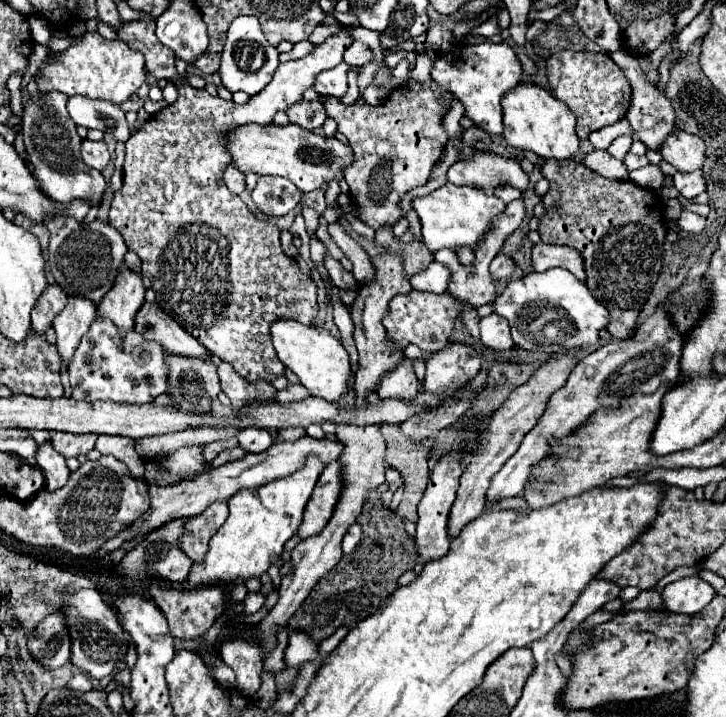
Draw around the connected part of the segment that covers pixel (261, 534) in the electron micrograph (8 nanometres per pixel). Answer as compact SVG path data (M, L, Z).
M308 456L306 464L294 476L274 480L262 488L246 488L228 500L230 516L210 540L210 550L202 564L194 564L186 580L186 588L202 588L208 584L222 584L236 578L258 578L270 568L270 556L282 554L286 540L290 540L302 522L304 506L314 490L324 464L316 456Z

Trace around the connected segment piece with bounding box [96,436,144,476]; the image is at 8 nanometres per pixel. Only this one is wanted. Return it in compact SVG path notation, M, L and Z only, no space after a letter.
M98 436L96 450L100 454L114 454L120 462L126 462L134 476L144 474L144 460L136 452L136 442L122 436Z

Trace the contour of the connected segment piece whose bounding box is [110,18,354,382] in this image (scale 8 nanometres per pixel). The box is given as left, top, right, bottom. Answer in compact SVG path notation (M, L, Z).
M132 20L124 22L122 28L116 28L118 38L122 38L130 48L138 50L146 58L146 68L152 76L174 80L178 88L178 100L156 112L136 134L126 142L126 160L124 160L124 184L114 194L110 206L110 224L122 234L128 250L136 252L142 260L142 276L152 280L158 306L174 318L186 332L190 332L212 356L232 364L232 368L248 380L272 380L274 376L284 376L284 366L278 356L274 356L274 346L270 340L270 324L278 318L292 318L306 326L312 326L314 316L318 314L316 304L316 284L304 272L300 272L294 258L288 258L280 248L280 230L268 220L256 218L240 196L232 194L224 180L222 172L232 164L230 154L224 146L224 134L240 124L270 124L278 110L288 110L288 106L302 100L302 92L314 84L314 76L322 70L334 68L344 50L354 42L352 26L342 24L342 30L334 36L328 36L322 44L314 44L314 50L304 58L282 62L272 82L252 96L246 104L226 102L220 96L212 96L206 90L196 90L174 68L174 52L162 48L154 34L154 20Z

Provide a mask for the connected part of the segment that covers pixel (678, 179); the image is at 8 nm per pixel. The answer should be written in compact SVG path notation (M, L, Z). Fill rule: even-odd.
M702 170L698 172L676 172L674 174L674 186L684 198L696 198L706 190L706 182L702 176Z

